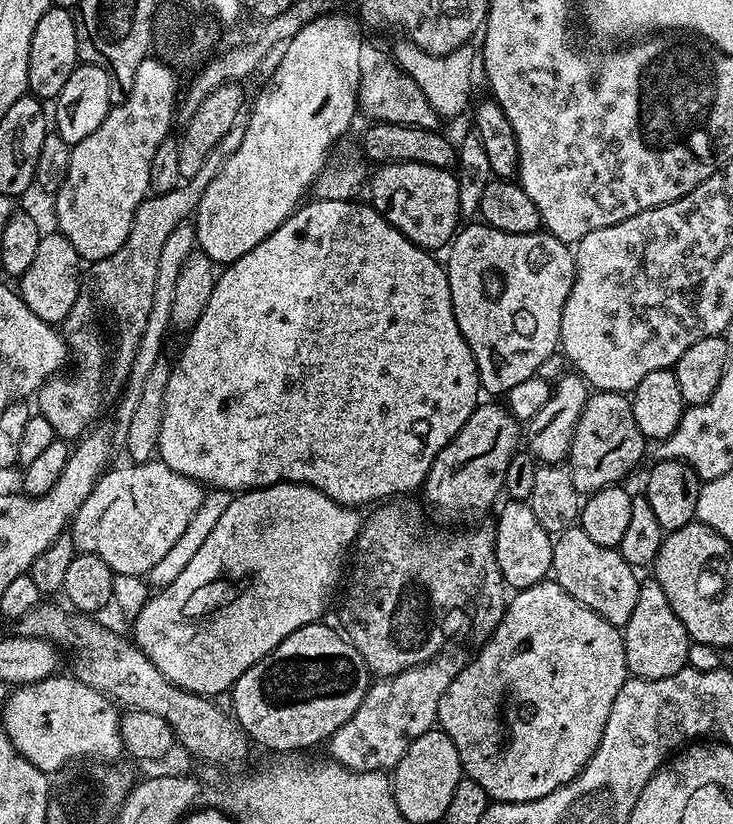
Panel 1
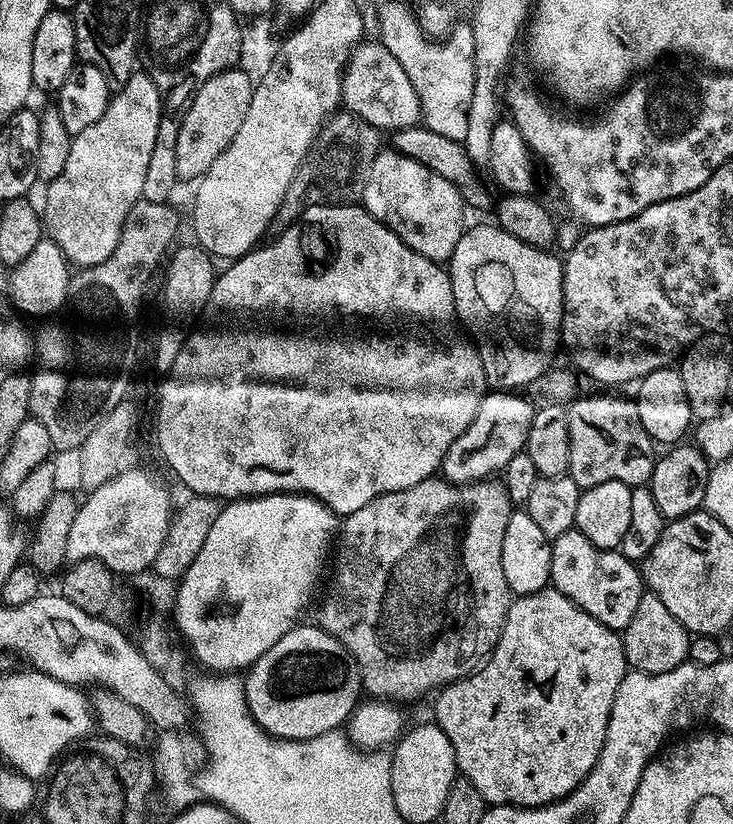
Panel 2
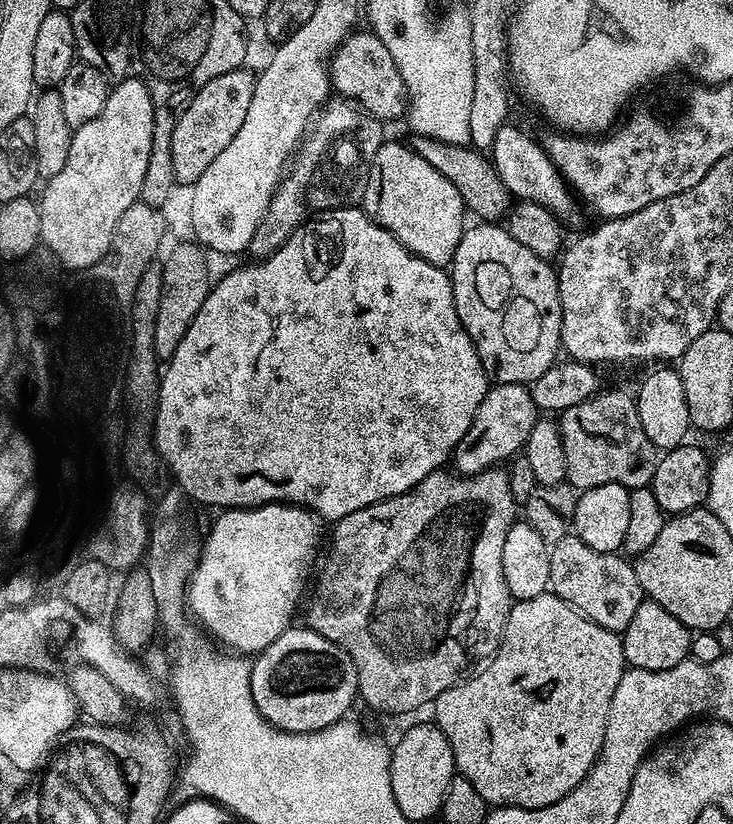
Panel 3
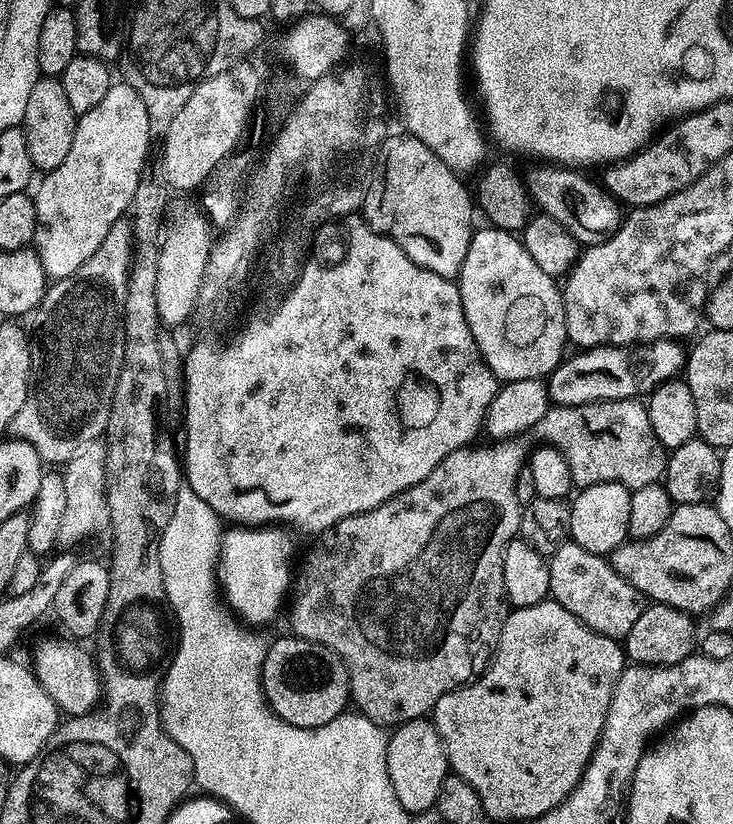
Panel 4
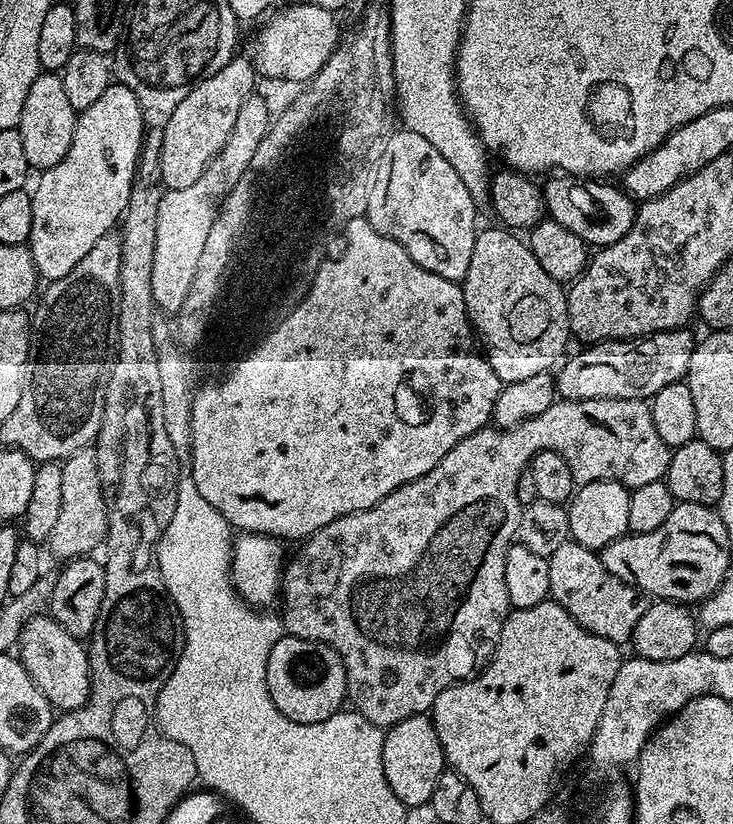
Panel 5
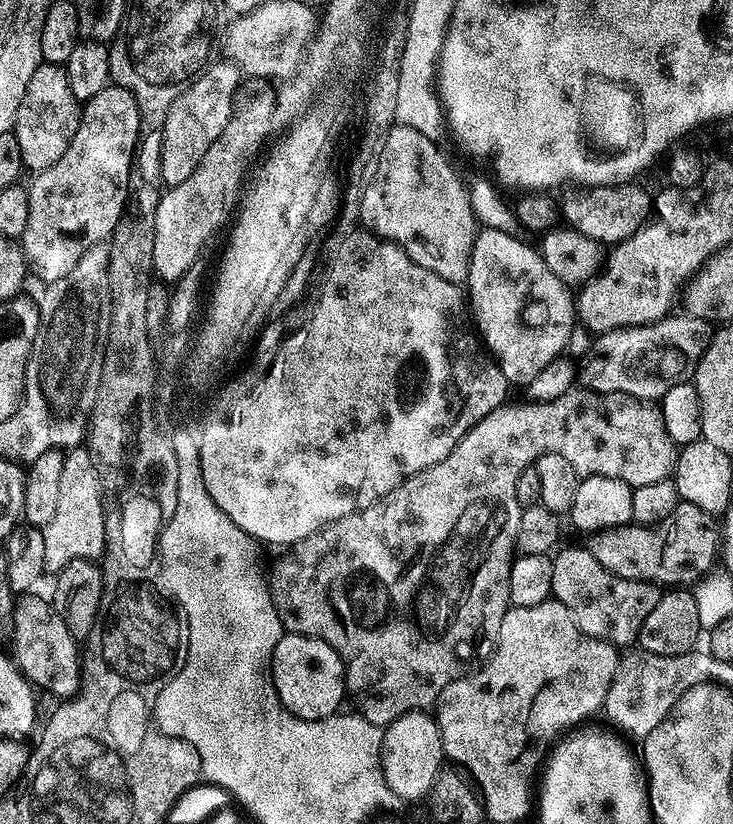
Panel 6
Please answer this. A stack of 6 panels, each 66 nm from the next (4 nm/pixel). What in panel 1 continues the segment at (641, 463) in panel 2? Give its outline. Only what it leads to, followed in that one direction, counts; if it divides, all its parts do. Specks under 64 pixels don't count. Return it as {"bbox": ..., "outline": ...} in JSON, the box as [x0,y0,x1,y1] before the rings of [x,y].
{"bbox":[566,391,646,494],"outline":[[[593,391],[578,418],[578,426],[574,430],[572,439],[572,450],[568,453],[566,461],[574,486],[581,494],[591,494],[612,484],[620,484],[623,476],[630,475],[639,466],[640,459],[644,456],[644,447],[646,447],[646,441],[642,430],[638,430],[638,422],[634,422],[631,399],[623,392]]]}

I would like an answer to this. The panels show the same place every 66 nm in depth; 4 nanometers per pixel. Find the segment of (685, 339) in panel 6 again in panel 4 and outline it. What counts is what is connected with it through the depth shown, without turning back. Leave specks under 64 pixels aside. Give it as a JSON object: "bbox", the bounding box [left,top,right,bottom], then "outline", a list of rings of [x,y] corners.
{"bbox":[546,340,686,406],"outline":[[[656,340],[652,344],[637,344],[635,346],[617,346],[615,344],[605,344],[603,348],[586,348],[577,351],[577,356],[569,355],[567,358],[560,361],[560,365],[553,370],[546,378],[546,387],[548,390],[549,401],[556,406],[578,406],[579,404],[593,404],[599,400],[630,400],[633,398],[643,397],[645,394],[652,391],[659,384],[664,384],[665,381],[679,377],[682,369],[686,364],[685,349],[680,349],[681,345],[673,340]]]}

